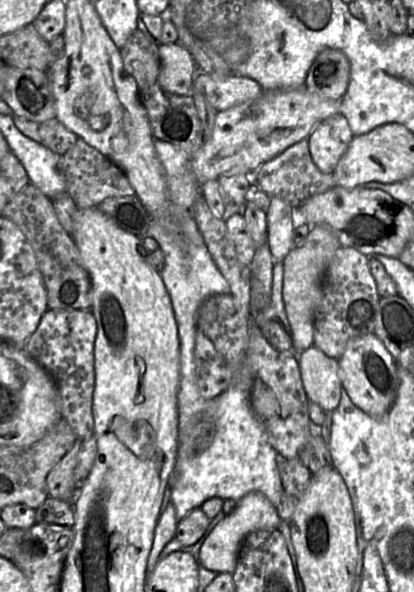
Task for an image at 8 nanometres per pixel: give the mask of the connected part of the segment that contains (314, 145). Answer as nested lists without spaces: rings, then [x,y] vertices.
[[[340,113],[320,122],[306,138],[311,157],[323,173],[334,173],[340,158],[354,139],[347,119]]]

